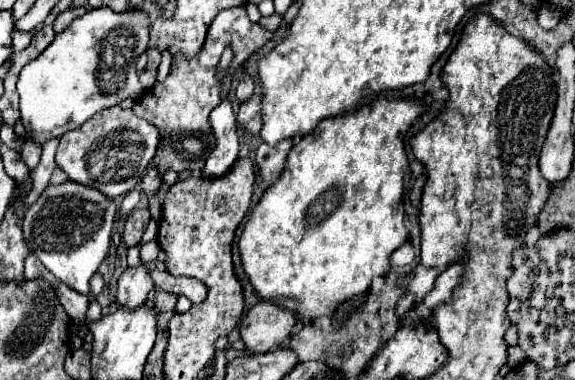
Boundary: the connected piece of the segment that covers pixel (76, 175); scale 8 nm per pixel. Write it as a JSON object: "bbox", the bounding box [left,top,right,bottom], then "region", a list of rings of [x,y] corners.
{"bbox":[55,106,159,198],"region":[[[113,106],[113,108],[101,110],[99,114],[95,114],[95,118],[91,118],[91,122],[87,122],[87,126],[81,126],[79,130],[71,130],[71,132],[63,134],[63,138],[59,140],[57,154],[55,154],[55,162],[69,176],[69,180],[79,182],[83,186],[91,186],[109,198],[117,198],[121,194],[131,192],[133,186],[143,178],[149,160],[153,160],[153,156],[157,152],[157,144],[159,144],[159,130],[155,126],[151,126],[143,118],[135,116],[133,110]]]}

